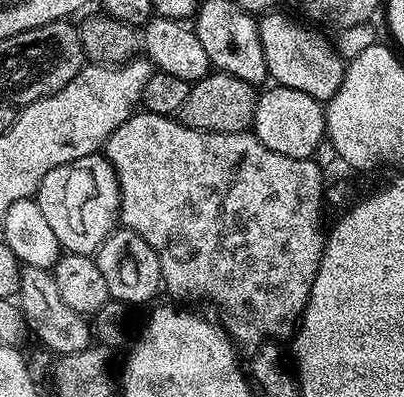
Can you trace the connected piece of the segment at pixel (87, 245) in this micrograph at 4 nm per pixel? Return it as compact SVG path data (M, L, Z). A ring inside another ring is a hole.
M99 153L49 169L39 186L37 202L60 248L73 255L95 253L120 222L118 177L110 161Z

